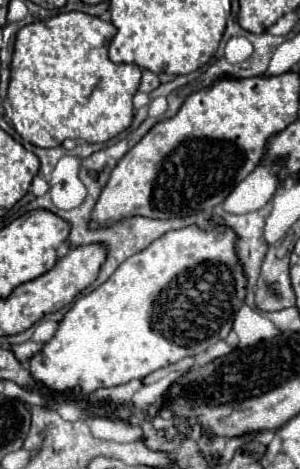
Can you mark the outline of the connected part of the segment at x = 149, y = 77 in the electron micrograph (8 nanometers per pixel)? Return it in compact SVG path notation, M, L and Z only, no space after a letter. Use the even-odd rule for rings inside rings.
M144 71L144 73L142 73L140 91L150 93L150 91L154 91L158 85L160 85L160 81L158 81L158 75L156 75L156 73L152 73L152 71Z

